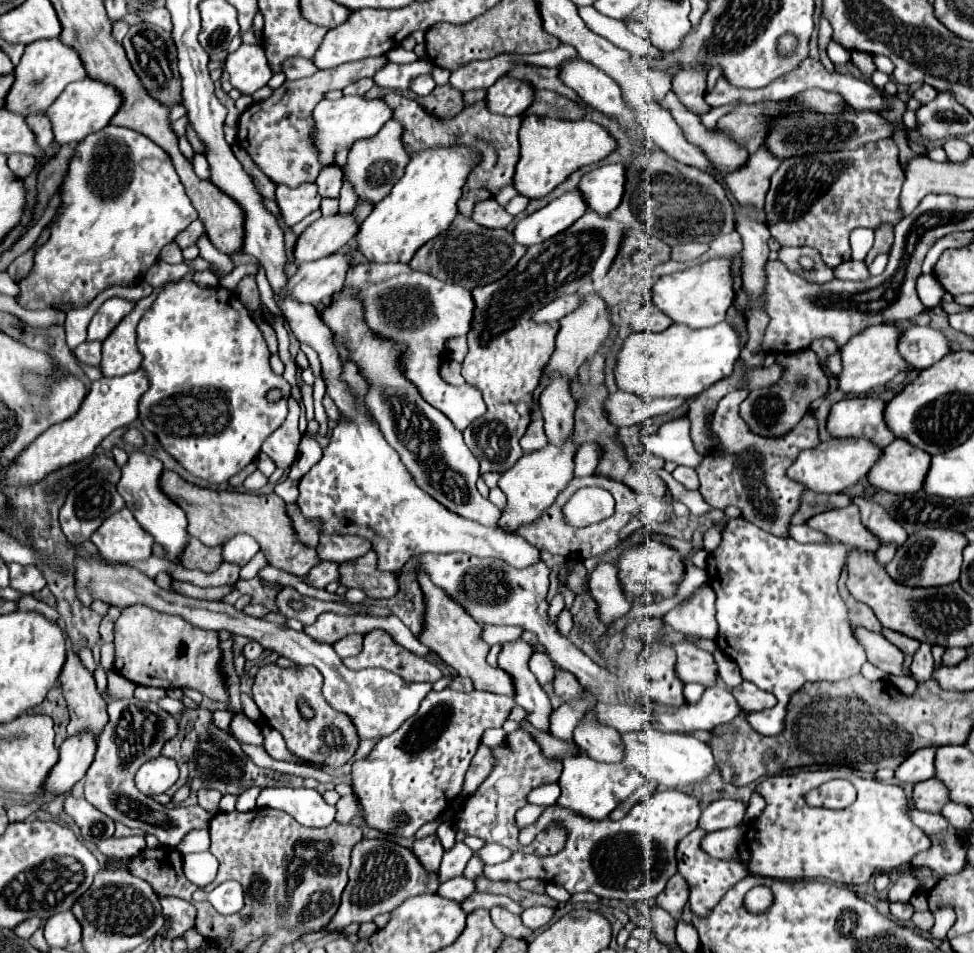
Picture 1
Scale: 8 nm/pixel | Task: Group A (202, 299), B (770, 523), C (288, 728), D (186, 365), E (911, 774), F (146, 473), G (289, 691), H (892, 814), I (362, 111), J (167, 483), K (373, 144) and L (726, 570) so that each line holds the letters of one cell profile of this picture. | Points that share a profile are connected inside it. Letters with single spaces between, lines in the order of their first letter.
A D
B
C G
E
F
H
I
J
K
L

